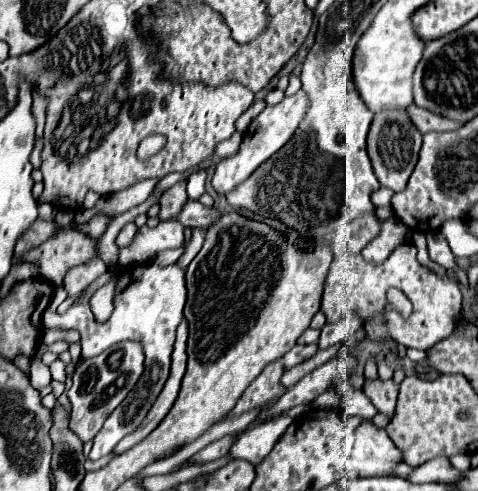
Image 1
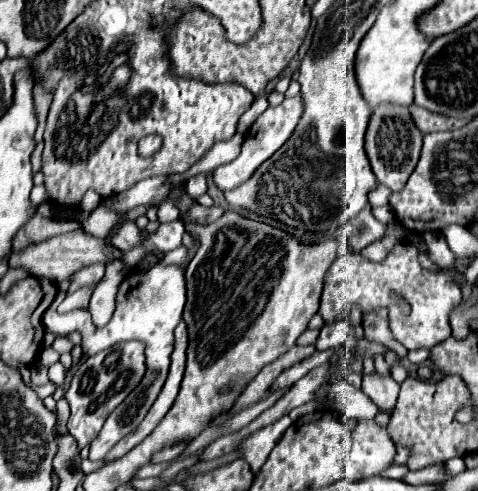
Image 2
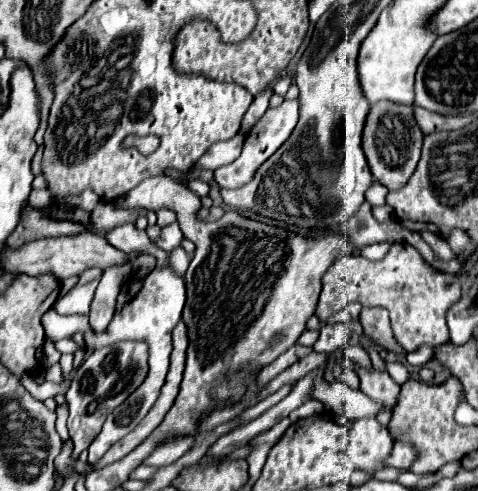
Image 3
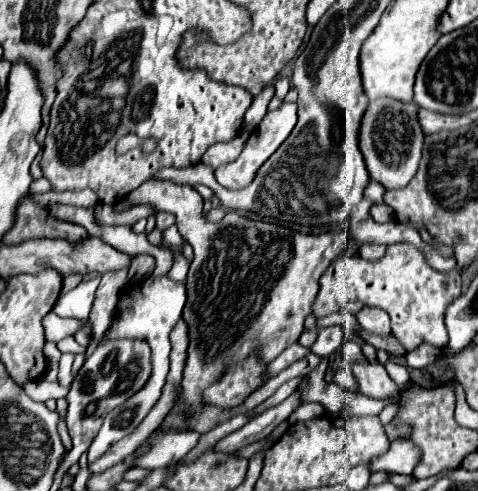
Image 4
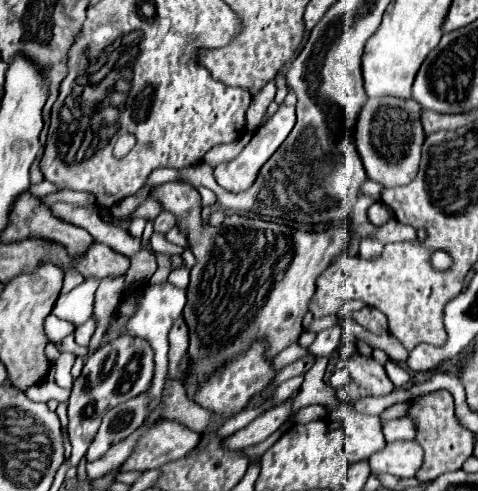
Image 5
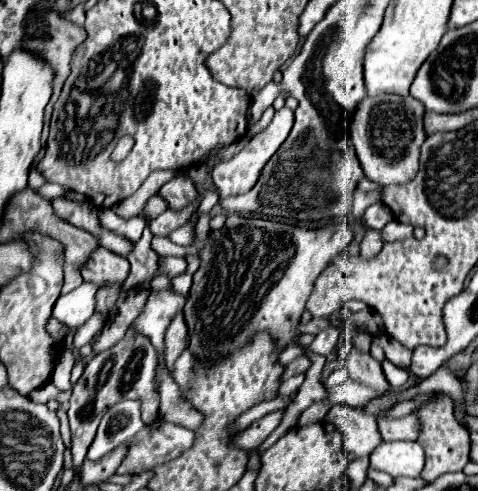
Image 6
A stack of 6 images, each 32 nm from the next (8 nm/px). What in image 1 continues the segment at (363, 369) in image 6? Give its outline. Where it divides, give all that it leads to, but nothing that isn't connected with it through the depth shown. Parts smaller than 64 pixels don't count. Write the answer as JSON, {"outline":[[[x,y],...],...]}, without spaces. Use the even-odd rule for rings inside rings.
{"outline":[[[366,380],[364,382],[364,394],[372,400],[372,404],[378,408],[378,412],[392,416],[396,410],[396,398],[398,398],[398,384],[394,380]]]}

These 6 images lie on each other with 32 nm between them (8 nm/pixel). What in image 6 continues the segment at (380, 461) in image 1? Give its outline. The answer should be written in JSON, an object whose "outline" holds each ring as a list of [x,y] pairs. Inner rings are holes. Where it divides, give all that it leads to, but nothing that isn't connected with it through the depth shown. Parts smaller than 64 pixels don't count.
{"outline":[[[334,406],[326,414],[326,422],[334,424],[334,428],[342,434],[342,450],[348,460],[370,456],[370,452],[382,442],[376,416],[364,410]]]}

